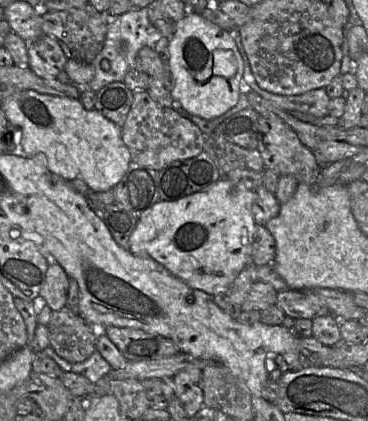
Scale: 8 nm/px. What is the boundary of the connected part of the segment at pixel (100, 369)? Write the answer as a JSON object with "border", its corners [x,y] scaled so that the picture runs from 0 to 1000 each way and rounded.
{"border":[[[139,824],[122,827],[111,836],[141,850],[174,886],[220,888],[250,910],[291,919],[291,905],[274,905],[274,900],[296,893],[304,872],[266,831],[258,831],[236,855],[212,862],[193,862],[166,850]]]}

